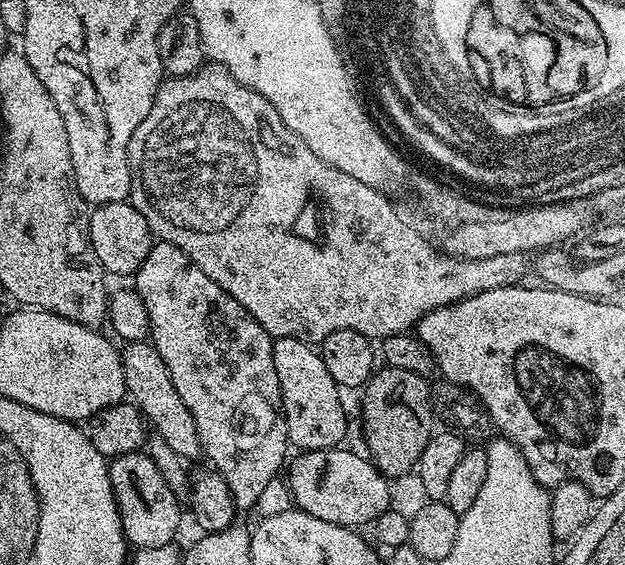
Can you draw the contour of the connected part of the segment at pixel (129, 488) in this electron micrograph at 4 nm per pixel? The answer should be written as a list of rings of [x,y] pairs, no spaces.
[[[141,450],[111,457],[108,473],[110,474],[110,486],[114,490],[114,498],[120,511],[124,538],[129,545],[133,549],[138,549],[166,546],[173,543],[177,539],[175,537],[176,531],[180,528],[182,501],[174,494],[174,490],[170,490],[170,486],[166,486],[166,478],[162,478],[162,473],[158,470],[158,466],[154,466],[154,462],[148,457],[147,451]]]

